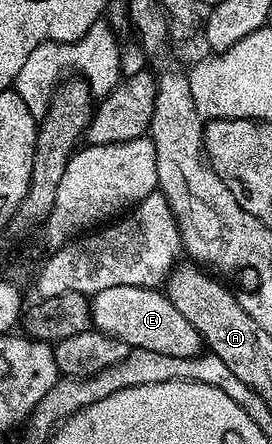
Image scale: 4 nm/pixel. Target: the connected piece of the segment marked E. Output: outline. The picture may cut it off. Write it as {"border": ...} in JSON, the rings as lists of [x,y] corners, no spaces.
{"border":[[[109,286],[109,290],[94,293],[90,302],[92,325],[125,342],[132,350],[153,350],[153,354],[169,354],[169,358],[193,358],[204,351],[203,335],[156,288]]]}

